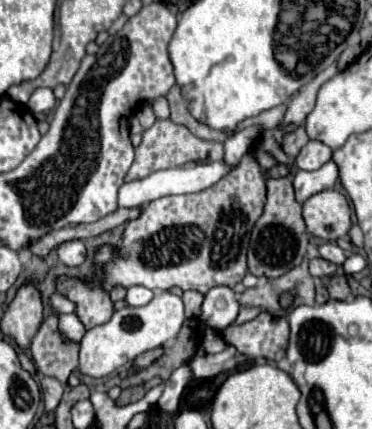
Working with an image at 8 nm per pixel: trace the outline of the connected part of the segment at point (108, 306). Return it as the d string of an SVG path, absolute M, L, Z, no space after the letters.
M58 279L56 287L60 293L66 293L78 305L76 315L86 325L86 329L106 323L112 317L112 301L110 295L90 283L78 283L72 279Z

